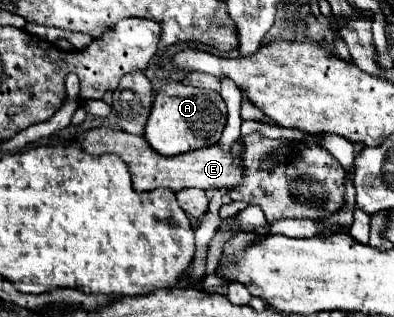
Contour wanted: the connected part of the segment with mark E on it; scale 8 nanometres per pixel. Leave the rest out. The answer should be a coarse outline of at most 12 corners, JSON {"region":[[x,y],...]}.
{"region":[[115,128],[77,136],[89,154],[117,154],[137,192],[231,190],[243,152],[221,144],[157,154],[143,136]]}

